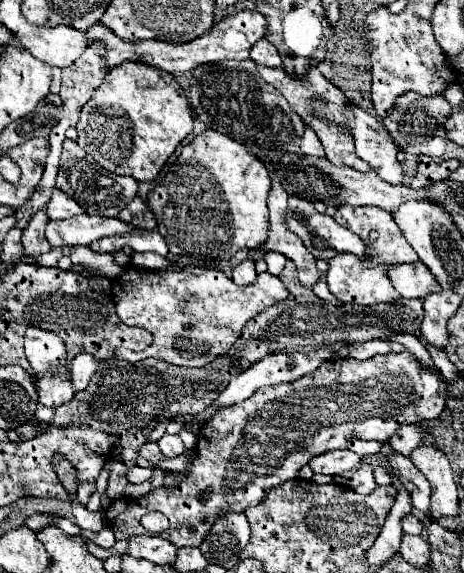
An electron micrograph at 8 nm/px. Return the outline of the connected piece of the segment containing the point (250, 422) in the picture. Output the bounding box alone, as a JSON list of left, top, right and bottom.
[106,350,446,548]

